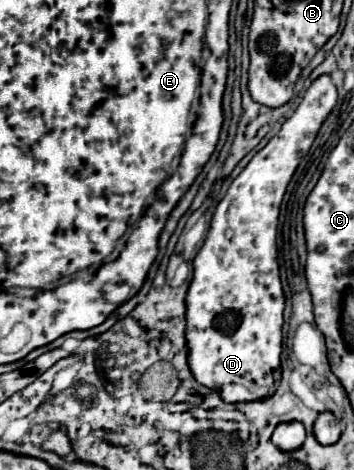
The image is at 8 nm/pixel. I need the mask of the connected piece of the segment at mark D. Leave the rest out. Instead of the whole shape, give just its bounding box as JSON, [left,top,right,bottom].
[185,77,337,403]

